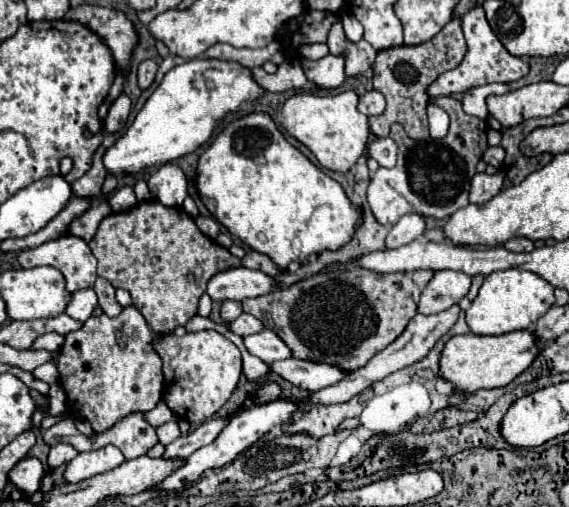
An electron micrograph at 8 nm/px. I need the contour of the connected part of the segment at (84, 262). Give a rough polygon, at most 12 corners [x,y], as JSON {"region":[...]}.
{"region":[[76,236],[18,256],[22,268],[54,266],[66,290],[90,288],[96,260]]}

